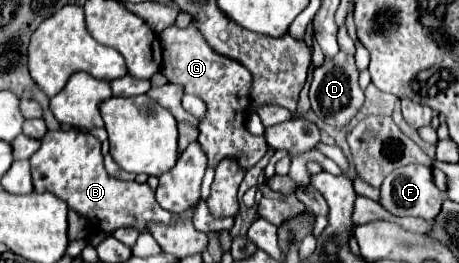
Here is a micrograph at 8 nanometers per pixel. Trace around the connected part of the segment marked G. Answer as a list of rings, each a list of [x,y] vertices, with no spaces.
[[[193,24],[187,28],[167,28],[159,34],[163,46],[163,74],[167,82],[181,84],[185,94],[195,94],[207,104],[207,114],[199,122],[199,144],[203,146],[209,166],[217,166],[221,158],[235,156],[243,168],[251,168],[267,152],[267,142],[263,136],[253,136],[245,128],[245,118],[249,110],[249,88],[251,72],[231,58],[215,54],[199,30]]]

